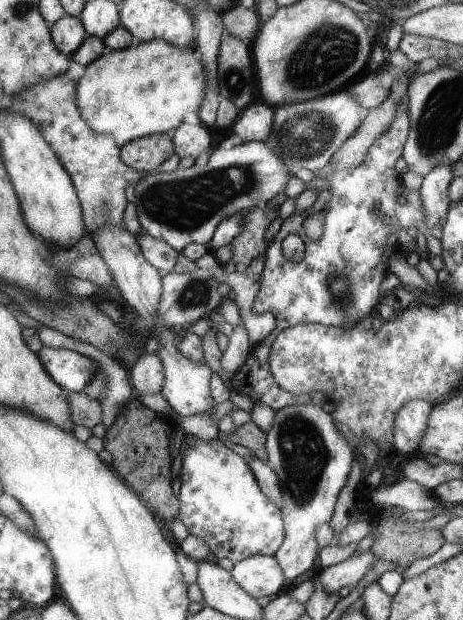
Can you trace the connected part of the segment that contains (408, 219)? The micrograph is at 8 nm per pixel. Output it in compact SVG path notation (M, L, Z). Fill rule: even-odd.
M400 104L396 111L393 123L388 131L381 137L378 137L369 148L365 162L358 165L352 170L339 170L333 168L332 164L325 165L316 173L317 177L327 179L331 186L329 190L318 192L317 201L307 211L309 215L315 212L325 213L325 233L319 241L310 240L303 231L302 223L305 213L293 213L293 215L283 215L280 229L275 233L271 243L267 246L266 254L264 255L264 268L262 271L262 284L260 290L256 293L256 300L253 304L253 311L258 314L269 312L276 319L274 331L262 339L258 344L252 346L245 359L245 363L234 373L232 389L237 393L247 393L254 403L262 403L271 407L275 411L292 405L307 405L323 406L329 399L319 392L311 392L309 394L292 394L284 390L279 383L275 382L272 370L270 369L269 360L271 359L272 345L275 343L276 337L288 327L295 324L325 324L326 326L339 326L342 328L352 328L361 317L367 317L373 307L381 301L387 293L379 291L381 281L385 279L385 275L389 273L387 260L395 251L397 236L393 233L391 226L379 227L379 223L383 220L383 215L388 215L391 220L398 219L400 227L406 230L412 225L424 221L424 211L421 207L420 195L417 190L405 189L401 185L401 177L395 171L395 161L402 156L402 151L407 141L410 132L410 117L408 116L407 106ZM401 193L409 207L401 207L395 201L395 195ZM287 235L299 235L303 240L306 251L303 259L299 263L292 263L285 259L281 252L281 242Z

